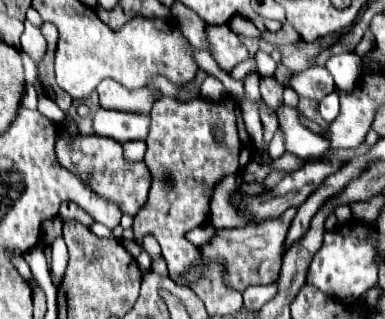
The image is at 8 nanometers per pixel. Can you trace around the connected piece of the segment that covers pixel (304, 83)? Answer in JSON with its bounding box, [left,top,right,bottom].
[290,66,334,102]

